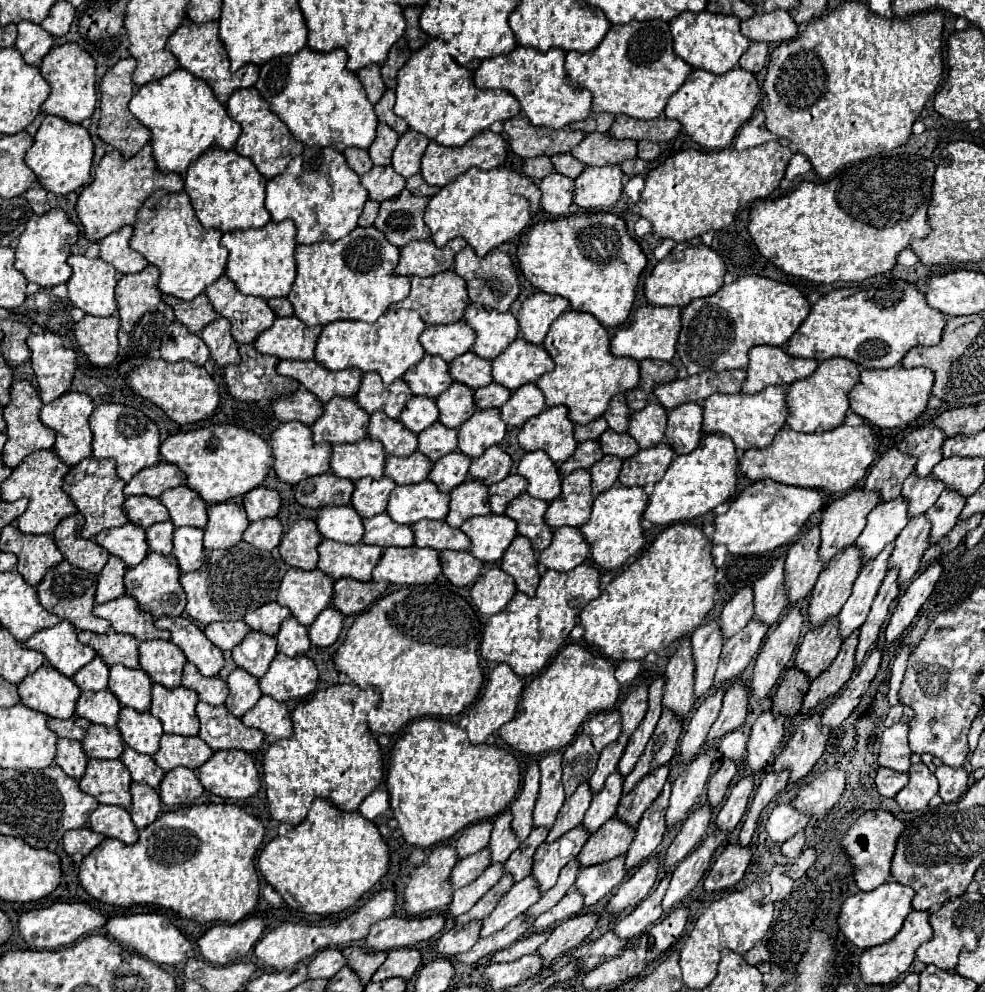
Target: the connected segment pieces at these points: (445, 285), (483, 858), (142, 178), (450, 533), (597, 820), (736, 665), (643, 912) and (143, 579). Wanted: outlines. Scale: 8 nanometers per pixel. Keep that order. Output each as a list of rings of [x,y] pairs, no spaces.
[[[446,270],[446,272],[438,272],[434,276],[428,276],[428,278],[412,276],[410,278],[410,294],[402,302],[392,304],[390,308],[392,310],[400,310],[400,308],[416,310],[416,312],[420,312],[422,320],[430,318],[430,320],[424,320],[426,324],[452,324],[452,322],[462,320],[466,302],[468,302],[466,282],[460,276],[456,276],[452,270]]]
[[[488,848],[458,860],[458,864],[452,870],[452,886],[462,888],[462,886],[472,884],[484,872],[486,866],[490,866],[490,850]]]
[[[146,144],[130,160],[122,160],[118,156],[118,152],[108,150],[96,168],[94,180],[82,190],[82,194],[76,202],[76,214],[78,214],[80,224],[84,226],[84,236],[90,242],[98,242],[104,236],[108,236],[110,232],[114,232],[126,224],[134,224],[134,216],[136,216],[138,208],[142,206],[142,200],[146,200],[146,196],[150,196],[150,192],[156,192],[160,188],[164,188],[168,192],[180,192],[184,188],[184,180],[178,174],[166,176],[166,174],[158,172],[158,168],[154,168],[154,158],[150,156],[150,144]]]
[[[418,520],[412,524],[414,544],[418,548],[434,548],[434,550],[468,550],[470,540],[460,528],[448,526],[444,520]]]
[[[616,770],[610,774],[604,782],[604,788],[592,798],[592,804],[584,816],[584,826],[590,832],[596,832],[606,820],[610,820],[616,814],[618,802],[622,798],[622,774]]]
[[[754,618],[740,632],[736,632],[736,636],[724,642],[720,664],[714,678],[714,688],[728,686],[742,674],[748,662],[758,654],[766,634],[768,634],[768,626]]]
[[[668,872],[666,878],[660,880],[660,884],[656,886],[656,890],[650,892],[650,896],[642,900],[640,906],[636,906],[626,918],[622,918],[622,920],[616,922],[614,932],[616,932],[620,938],[630,940],[630,938],[642,934],[650,924],[654,924],[656,920],[662,918],[664,910],[662,910],[660,904],[662,904],[662,898],[664,898],[666,888],[668,888],[668,882],[670,882],[668,876],[672,876],[672,874]]]
[[[148,552],[146,558],[138,566],[126,570],[124,588],[126,588],[126,594],[138,602],[138,608],[142,612],[150,612],[154,618],[182,616],[184,606],[186,606],[186,596],[184,596],[184,590],[182,590],[178,578],[180,578],[180,568],[178,568],[178,562],[174,560],[174,556]]]

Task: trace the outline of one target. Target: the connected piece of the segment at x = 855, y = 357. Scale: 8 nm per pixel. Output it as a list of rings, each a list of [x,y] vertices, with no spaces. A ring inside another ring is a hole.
[[[886,276],[852,296],[846,296],[844,290],[822,296],[788,340],[786,352],[794,358],[814,358],[816,362],[840,356],[862,368],[892,368],[900,364],[910,348],[938,344],[944,324],[946,316],[934,312],[922,292],[904,280]]]

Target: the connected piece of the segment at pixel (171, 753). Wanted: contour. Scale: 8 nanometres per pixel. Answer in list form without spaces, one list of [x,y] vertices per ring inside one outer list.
[[[164,734],[160,738],[160,748],[152,758],[164,772],[168,772],[176,766],[186,766],[196,770],[210,756],[212,756],[212,750],[198,736],[186,738],[186,736]]]

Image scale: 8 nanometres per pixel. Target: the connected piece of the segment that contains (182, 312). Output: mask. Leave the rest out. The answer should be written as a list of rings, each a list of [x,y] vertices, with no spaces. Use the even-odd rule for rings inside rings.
[[[206,294],[196,296],[194,300],[186,302],[186,300],[178,300],[174,296],[162,296],[162,300],[174,310],[174,316],[180,324],[184,324],[188,328],[188,332],[198,334],[206,324],[210,324],[218,314],[214,312],[212,304],[208,302]]]

